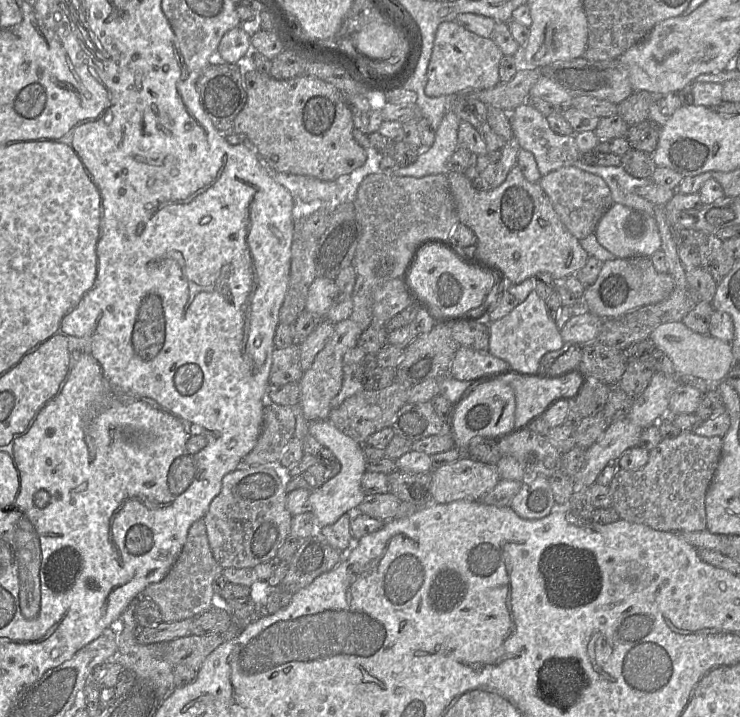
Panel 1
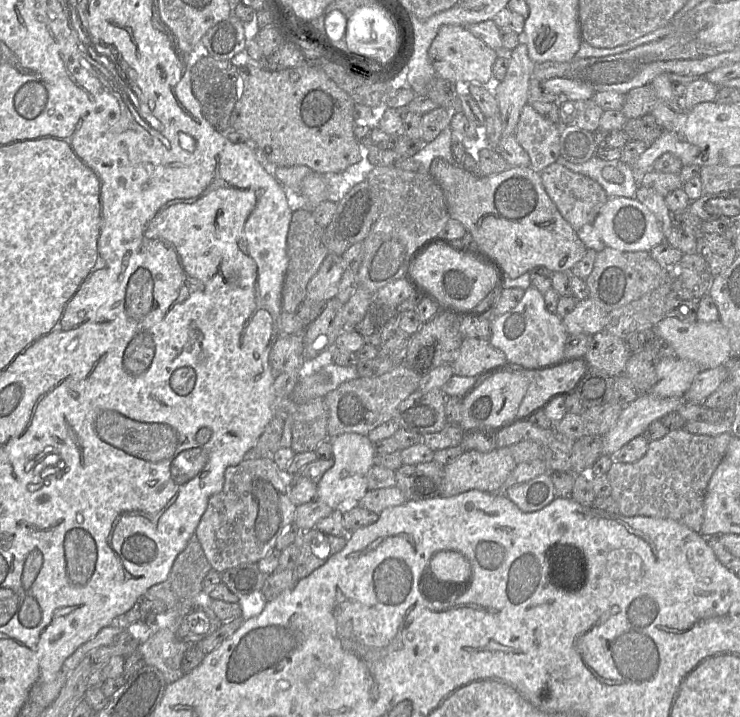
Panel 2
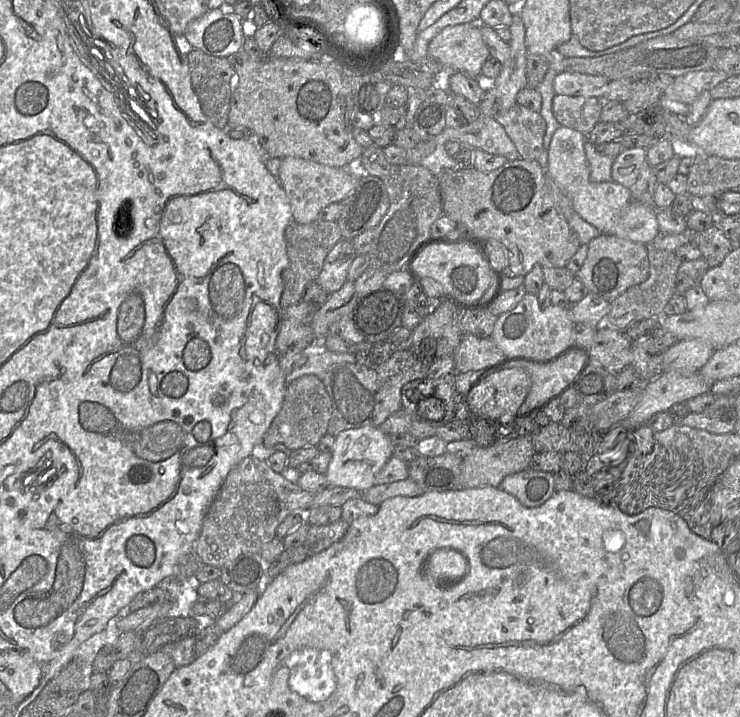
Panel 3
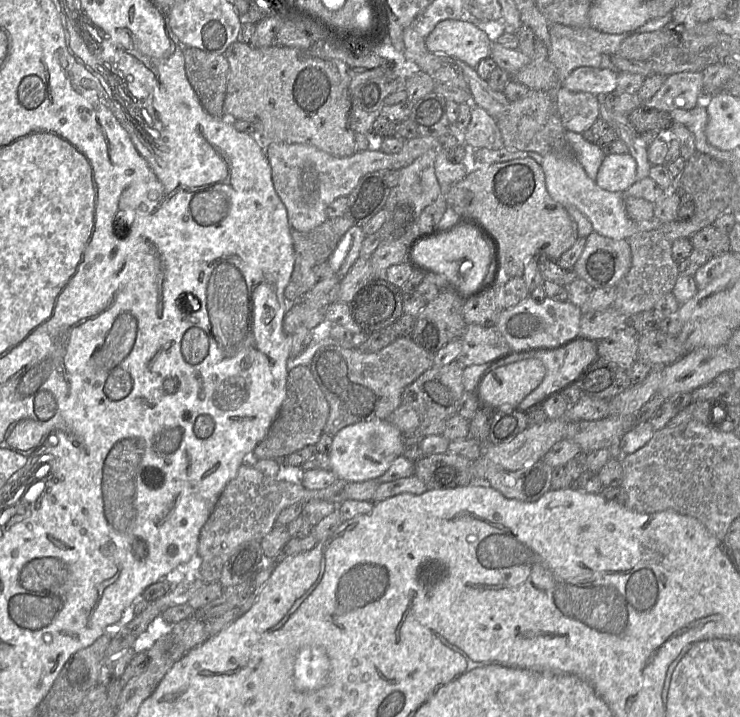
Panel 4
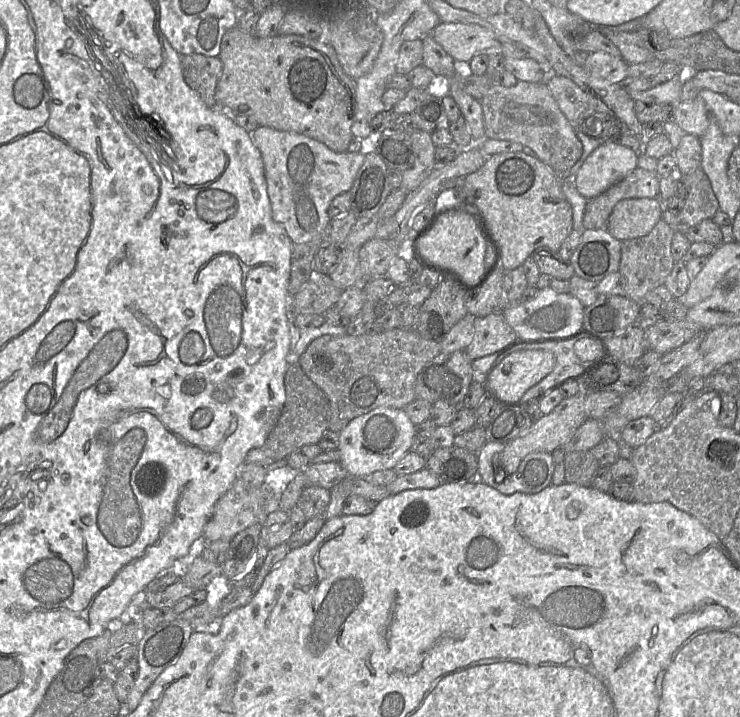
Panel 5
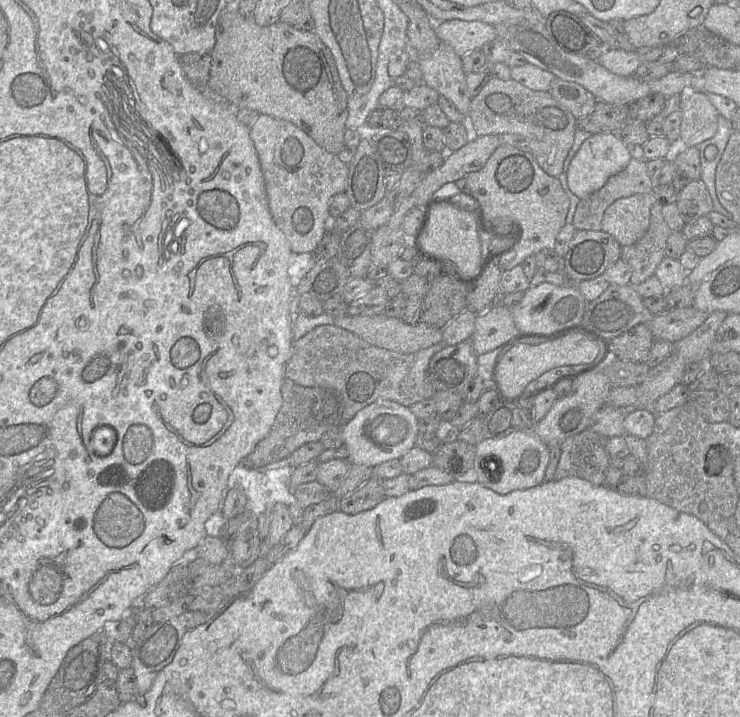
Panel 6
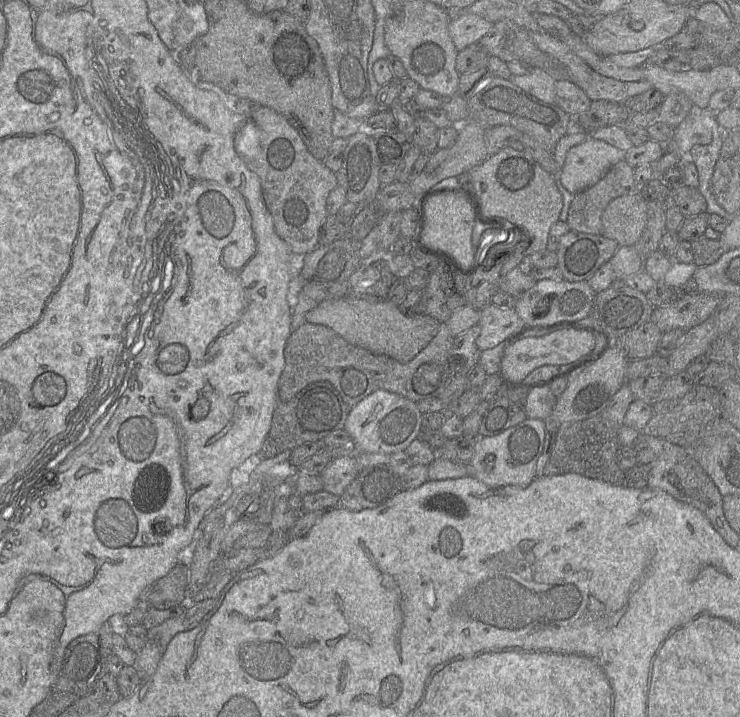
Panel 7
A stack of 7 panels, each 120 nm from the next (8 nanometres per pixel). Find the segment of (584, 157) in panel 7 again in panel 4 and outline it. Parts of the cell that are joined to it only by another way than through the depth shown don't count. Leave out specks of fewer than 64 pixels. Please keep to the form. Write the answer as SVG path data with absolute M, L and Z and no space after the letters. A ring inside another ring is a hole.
M606 154L595 183L604 190L624 193L636 180L636 162L631 154Z

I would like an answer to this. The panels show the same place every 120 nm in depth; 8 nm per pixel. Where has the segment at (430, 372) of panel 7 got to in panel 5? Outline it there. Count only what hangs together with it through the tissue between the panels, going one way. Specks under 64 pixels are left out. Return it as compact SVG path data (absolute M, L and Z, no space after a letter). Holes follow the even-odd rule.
M414 328L370 331L362 335L322 335L314 339L298 357L307 377L327 396L330 404L329 430L339 433L354 418L378 407L403 409L416 399L415 384L424 366L441 352L441 343L422 338Z

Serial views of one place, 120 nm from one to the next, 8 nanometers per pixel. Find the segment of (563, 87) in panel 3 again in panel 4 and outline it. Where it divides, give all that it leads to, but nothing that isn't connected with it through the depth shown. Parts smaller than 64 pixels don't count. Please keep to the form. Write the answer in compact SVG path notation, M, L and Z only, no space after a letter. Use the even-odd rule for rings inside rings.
M578 67L561 82L561 86L572 92L604 97L616 90L618 73L614 68Z

